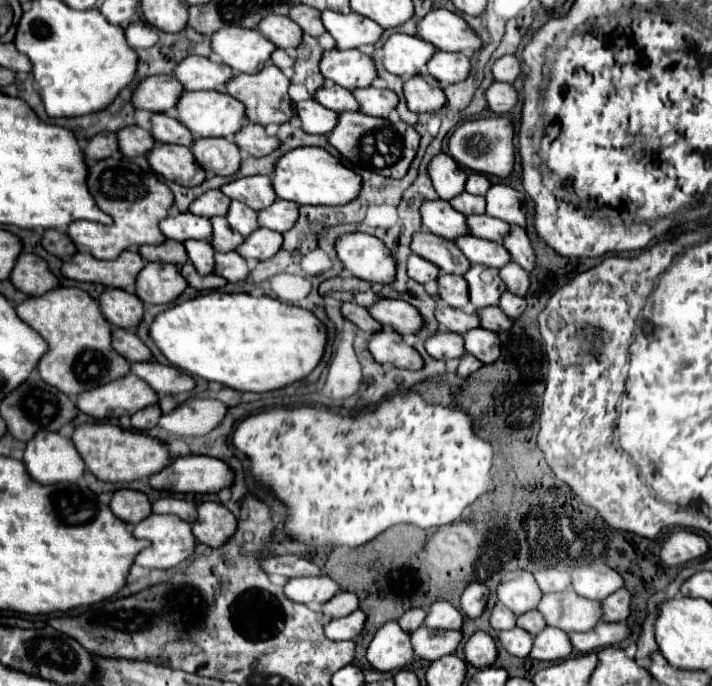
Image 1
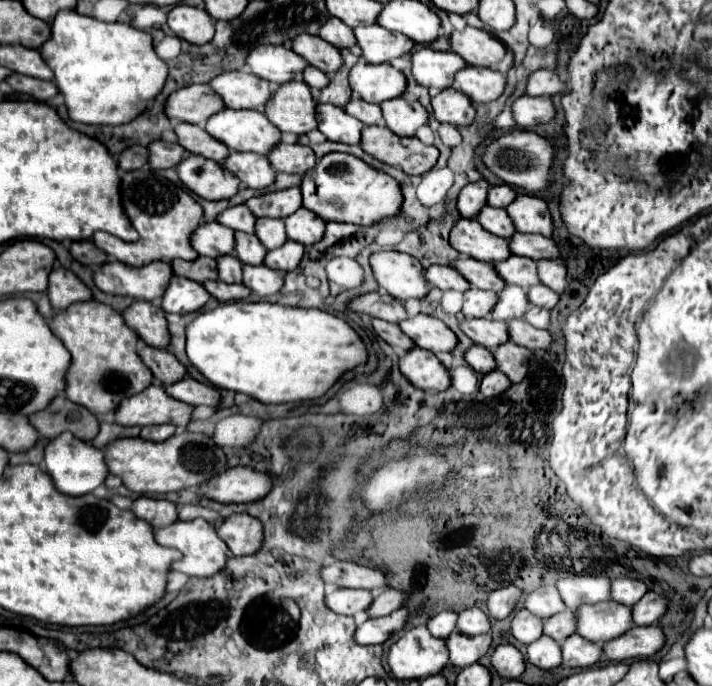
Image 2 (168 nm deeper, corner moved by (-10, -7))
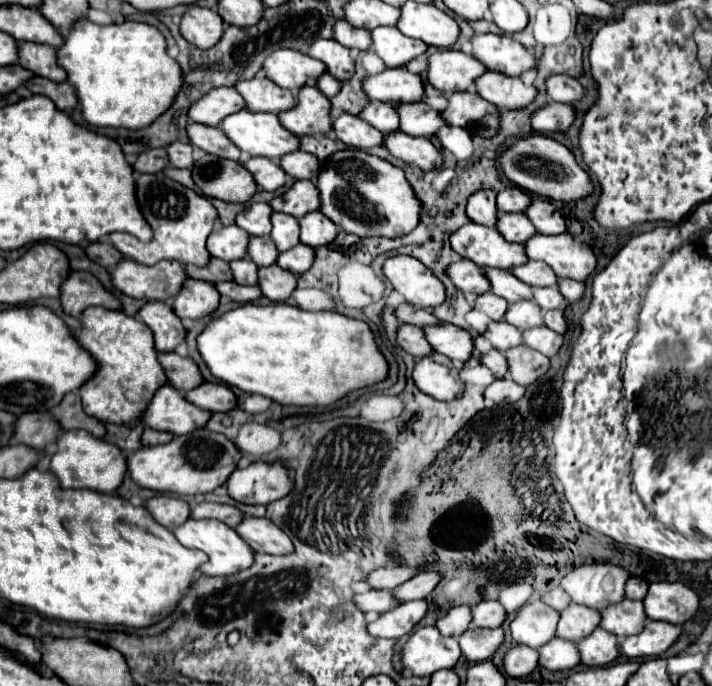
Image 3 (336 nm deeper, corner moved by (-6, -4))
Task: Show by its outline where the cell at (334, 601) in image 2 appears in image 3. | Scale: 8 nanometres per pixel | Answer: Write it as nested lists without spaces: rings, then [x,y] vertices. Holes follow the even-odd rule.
[[[374,589],[354,595],[352,601],[365,614],[367,622],[375,621],[384,611],[398,605],[398,601],[390,597],[390,591],[374,591]]]

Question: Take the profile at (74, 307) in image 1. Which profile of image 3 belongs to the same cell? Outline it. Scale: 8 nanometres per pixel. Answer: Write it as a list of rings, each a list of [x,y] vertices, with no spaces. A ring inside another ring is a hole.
[[[86,307],[80,315],[80,323],[82,331],[76,335],[76,341],[96,361],[94,375],[78,389],[84,411],[104,423],[130,425],[138,421],[142,409],[146,409],[146,401],[150,401],[150,393],[166,383],[164,369],[156,359],[158,353],[154,349],[152,331],[136,317],[104,307]]]

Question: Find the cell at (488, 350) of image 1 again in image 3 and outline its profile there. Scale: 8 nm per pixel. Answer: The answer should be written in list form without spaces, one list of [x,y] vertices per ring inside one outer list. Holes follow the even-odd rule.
[[[526,345],[512,347],[504,355],[508,361],[508,377],[524,387],[534,383],[538,377],[542,377],[550,365],[546,355],[534,351]]]

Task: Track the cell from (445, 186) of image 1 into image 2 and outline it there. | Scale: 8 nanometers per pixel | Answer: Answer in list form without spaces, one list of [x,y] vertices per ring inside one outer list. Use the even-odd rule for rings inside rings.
[[[478,180],[478,182],[472,182],[466,188],[462,188],[462,192],[458,196],[458,210],[460,210],[462,218],[478,216],[478,212],[486,206],[488,190],[490,190],[490,184],[486,180]]]

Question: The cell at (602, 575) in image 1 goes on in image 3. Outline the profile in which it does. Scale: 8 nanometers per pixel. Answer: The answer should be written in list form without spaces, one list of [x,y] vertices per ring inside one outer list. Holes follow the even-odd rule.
[[[630,577],[626,581],[626,597],[628,599],[642,599],[646,595],[646,589],[648,589],[648,583],[640,577]]]

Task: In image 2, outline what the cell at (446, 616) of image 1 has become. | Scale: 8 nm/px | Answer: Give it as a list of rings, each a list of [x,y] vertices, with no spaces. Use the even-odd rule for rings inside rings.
[[[468,608],[458,616],[458,630],[468,636],[486,634],[490,630],[490,618],[480,608]]]

